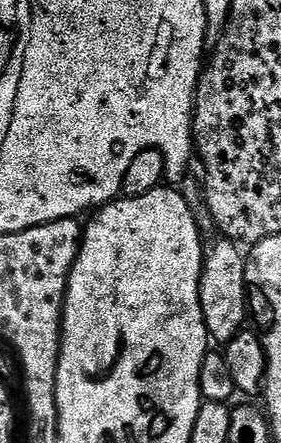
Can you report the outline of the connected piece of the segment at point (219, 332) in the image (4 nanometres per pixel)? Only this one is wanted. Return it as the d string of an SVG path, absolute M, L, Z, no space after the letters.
M221 240L214 247L207 249L202 263L202 279L200 280L200 304L204 312L204 324L206 333L219 344L225 344L233 340L237 334L247 325L246 322L246 264L248 261L245 253L241 254L239 247L233 241Z

